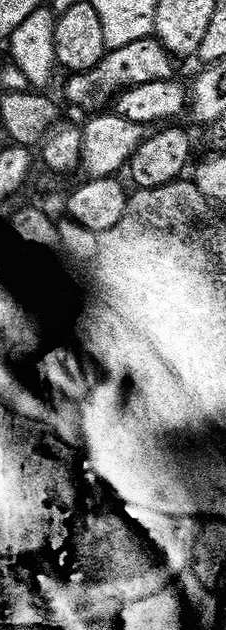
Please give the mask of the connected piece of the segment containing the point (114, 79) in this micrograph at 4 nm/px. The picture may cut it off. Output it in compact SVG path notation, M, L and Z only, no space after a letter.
M155 35L143 36L134 42L126 42L126 46L108 48L103 58L90 70L71 73L67 77L69 80L64 84L64 96L70 103L77 104L80 108L96 110L103 105L100 103L108 95L111 97L131 84L173 79L172 63L174 63L172 53L156 39Z

